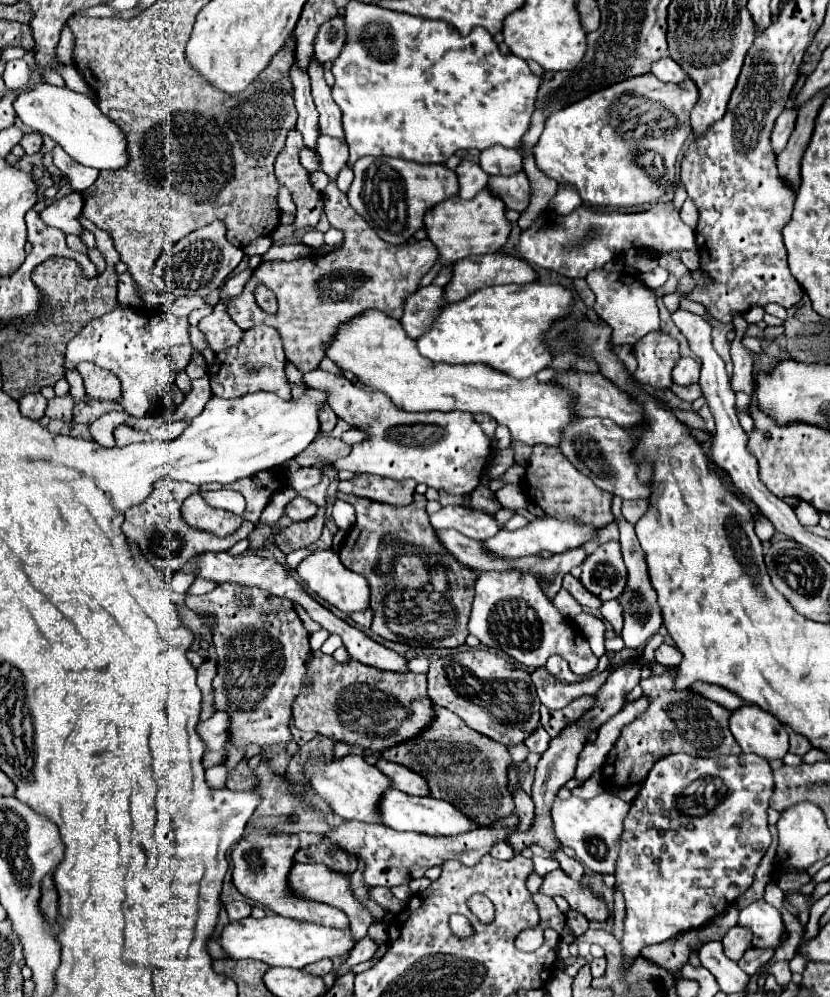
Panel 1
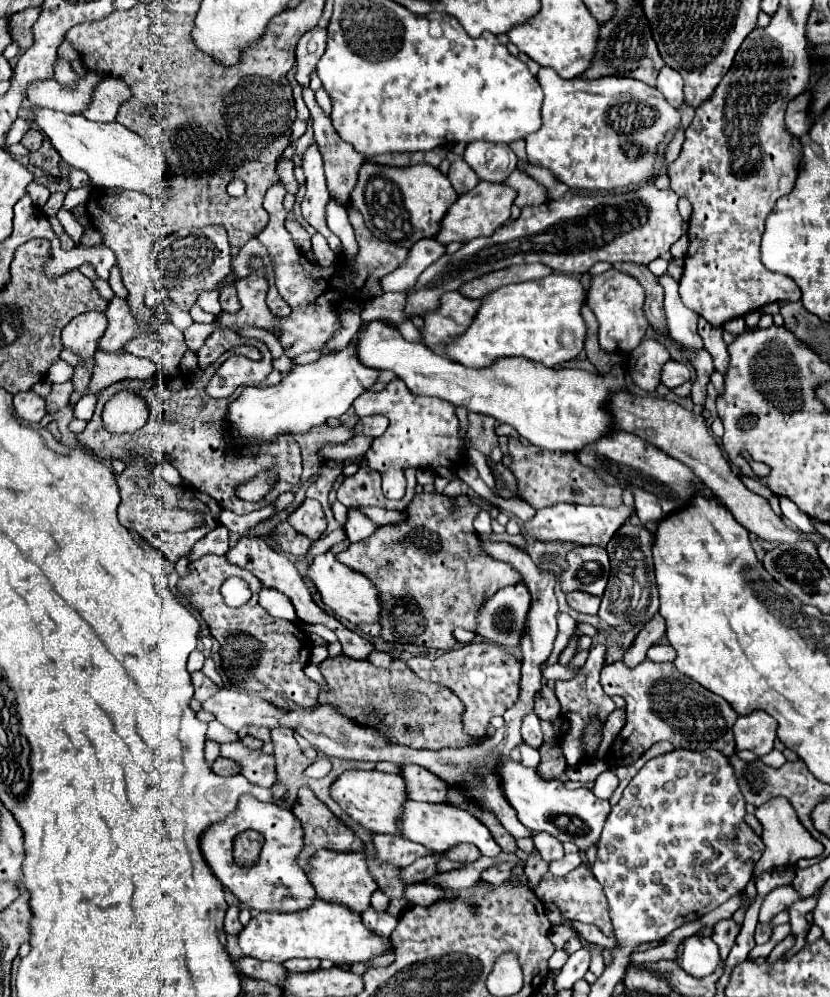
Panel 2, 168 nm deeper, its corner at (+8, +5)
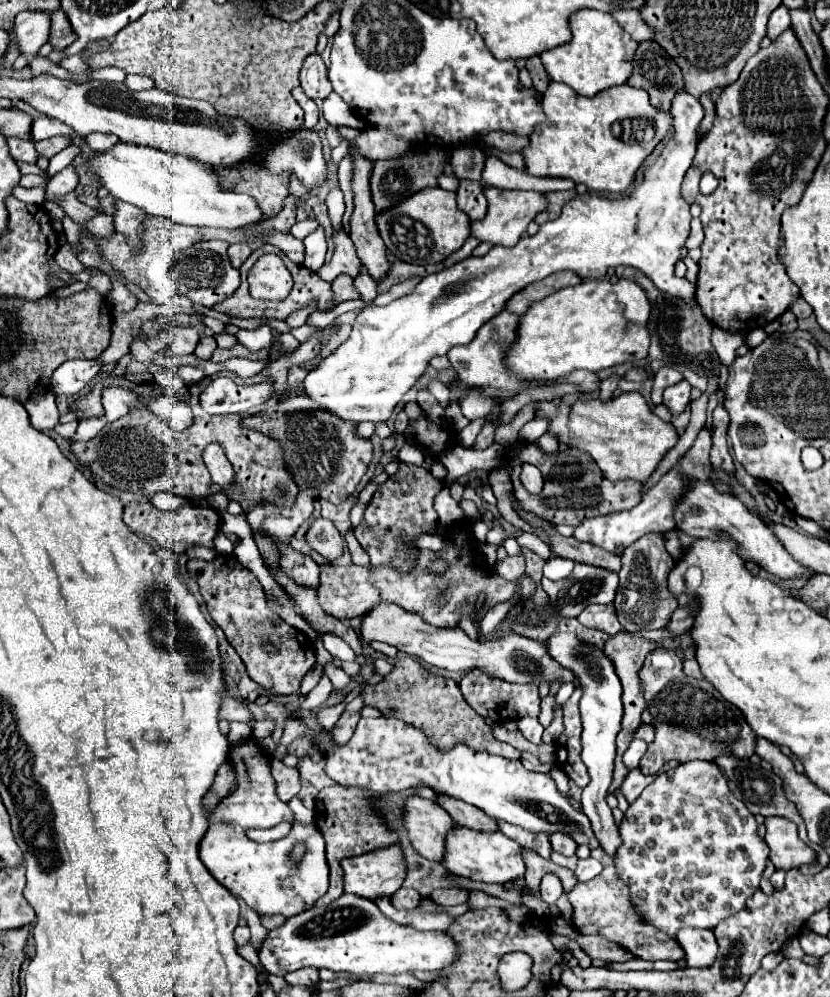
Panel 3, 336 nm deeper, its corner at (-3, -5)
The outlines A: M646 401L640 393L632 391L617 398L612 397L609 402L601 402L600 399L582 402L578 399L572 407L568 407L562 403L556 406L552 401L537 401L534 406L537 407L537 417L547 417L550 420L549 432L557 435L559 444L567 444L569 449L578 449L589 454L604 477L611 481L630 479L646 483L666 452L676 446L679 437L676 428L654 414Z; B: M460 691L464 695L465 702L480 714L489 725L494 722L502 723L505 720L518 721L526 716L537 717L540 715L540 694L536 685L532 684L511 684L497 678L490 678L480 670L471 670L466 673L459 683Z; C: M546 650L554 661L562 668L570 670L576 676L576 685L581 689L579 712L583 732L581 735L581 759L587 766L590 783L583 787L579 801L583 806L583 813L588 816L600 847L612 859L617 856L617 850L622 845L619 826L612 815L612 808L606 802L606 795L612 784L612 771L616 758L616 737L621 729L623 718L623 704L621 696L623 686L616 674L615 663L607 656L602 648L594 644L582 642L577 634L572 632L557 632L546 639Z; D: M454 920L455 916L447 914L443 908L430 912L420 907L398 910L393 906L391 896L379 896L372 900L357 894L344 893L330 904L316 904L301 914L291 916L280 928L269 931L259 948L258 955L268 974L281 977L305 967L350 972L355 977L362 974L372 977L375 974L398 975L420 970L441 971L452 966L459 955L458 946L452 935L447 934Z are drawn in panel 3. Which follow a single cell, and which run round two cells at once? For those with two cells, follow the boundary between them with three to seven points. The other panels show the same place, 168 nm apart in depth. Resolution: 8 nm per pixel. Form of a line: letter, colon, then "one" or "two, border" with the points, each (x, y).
A: one
B: one
C: one
D: two, border (374, 900), (375, 905), (394, 921), (421, 930), (446, 931)

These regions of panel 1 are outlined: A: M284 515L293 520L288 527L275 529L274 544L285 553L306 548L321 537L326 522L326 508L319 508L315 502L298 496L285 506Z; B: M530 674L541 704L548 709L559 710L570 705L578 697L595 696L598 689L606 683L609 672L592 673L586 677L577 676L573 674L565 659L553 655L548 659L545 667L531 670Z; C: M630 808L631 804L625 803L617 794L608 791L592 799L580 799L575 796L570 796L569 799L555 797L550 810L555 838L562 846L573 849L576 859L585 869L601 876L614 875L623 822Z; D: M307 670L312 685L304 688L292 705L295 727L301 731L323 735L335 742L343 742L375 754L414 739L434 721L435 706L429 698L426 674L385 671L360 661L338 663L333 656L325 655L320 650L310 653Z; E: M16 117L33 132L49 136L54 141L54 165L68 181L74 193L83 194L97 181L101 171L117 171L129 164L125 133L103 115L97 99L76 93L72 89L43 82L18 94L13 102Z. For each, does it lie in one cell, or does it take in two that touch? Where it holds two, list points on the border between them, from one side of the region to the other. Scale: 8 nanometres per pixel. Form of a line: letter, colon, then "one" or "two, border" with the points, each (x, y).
A: two, border (319, 508), (313, 516), (306, 520), (293, 522)
B: two, border (545, 666), (561, 682), (568, 683), (583, 677)
C: one
D: one
E: two, border (56, 144), (75, 161), (87, 166), (93, 166), (100, 171)

